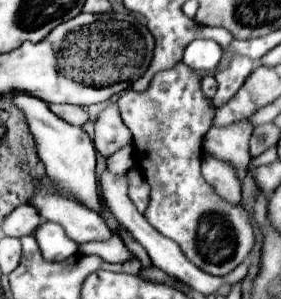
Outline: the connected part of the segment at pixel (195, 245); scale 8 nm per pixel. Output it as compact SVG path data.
M177 63L175 67L157 73L145 91L137 93L133 89L127 89L119 97L117 105L121 109L123 123L133 133L137 167L141 169L147 183L151 185L149 205L143 213L145 219L161 235L173 239L193 265L197 265L209 275L217 275L217 277L229 275L251 253L255 245L255 233L253 233L249 211L243 209L241 205L233 205L223 197L219 197L215 189L201 175L201 155L203 155L201 143L215 119L215 105L201 91L201 77L187 65Z

